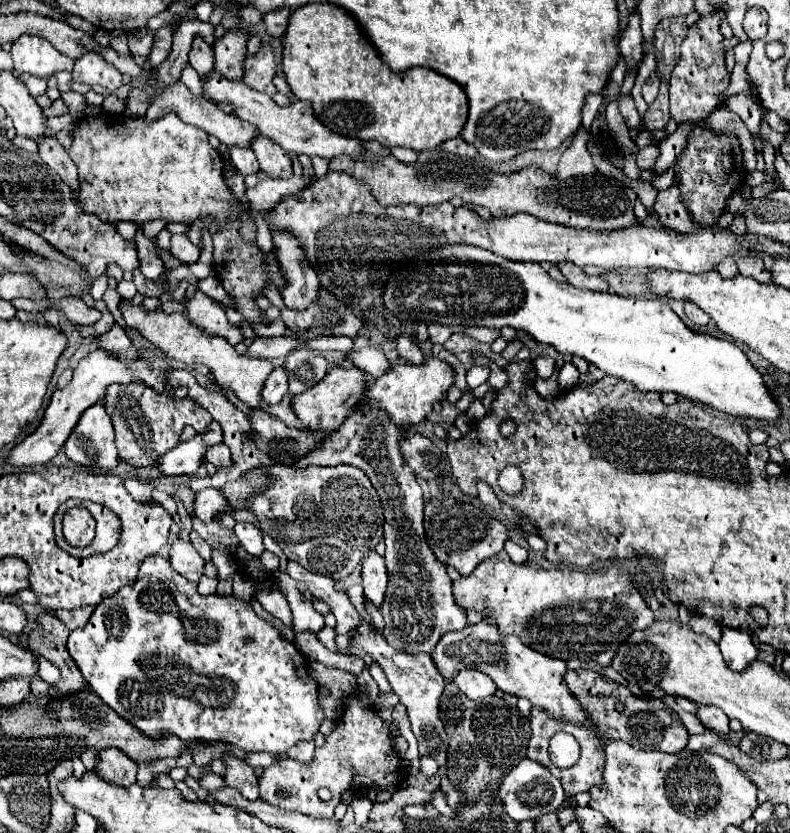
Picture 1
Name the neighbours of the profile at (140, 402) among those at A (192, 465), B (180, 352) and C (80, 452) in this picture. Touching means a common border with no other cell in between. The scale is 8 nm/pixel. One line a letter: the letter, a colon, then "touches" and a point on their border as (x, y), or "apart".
A: touches (163, 454)
B: apart
C: touches (111, 427)

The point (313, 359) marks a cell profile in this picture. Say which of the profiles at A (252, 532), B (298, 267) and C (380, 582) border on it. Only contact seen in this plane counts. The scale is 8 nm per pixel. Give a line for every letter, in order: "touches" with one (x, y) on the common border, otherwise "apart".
A: apart
B: apart
C: apart

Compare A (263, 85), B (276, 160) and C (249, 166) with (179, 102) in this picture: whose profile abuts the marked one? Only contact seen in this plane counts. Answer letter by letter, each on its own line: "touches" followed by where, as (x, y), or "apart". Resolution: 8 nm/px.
A: apart
B: touches (255, 140)
C: touches (240, 147)

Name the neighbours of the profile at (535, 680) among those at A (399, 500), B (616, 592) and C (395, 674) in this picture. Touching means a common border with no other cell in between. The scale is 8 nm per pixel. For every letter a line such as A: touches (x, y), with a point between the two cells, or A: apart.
A: touches (445, 634)
B: touches (527, 644)
C: touches (437, 668)

